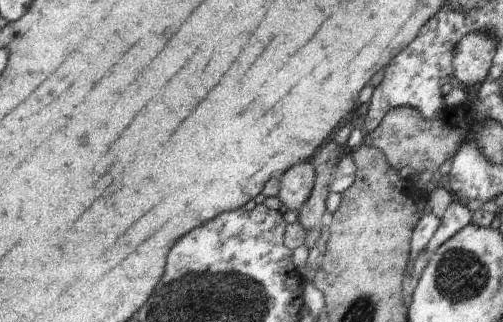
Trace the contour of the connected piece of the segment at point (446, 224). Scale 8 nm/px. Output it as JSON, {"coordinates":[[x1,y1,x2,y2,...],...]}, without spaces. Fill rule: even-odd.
{"coordinates":[[452,197,452,199,445,208,439,220,440,224,423,251,427,250,429,253,433,253,445,240,448,240,451,235,456,234,470,222,472,212,469,211,469,208,465,207,465,204,462,204,455,197]]}

